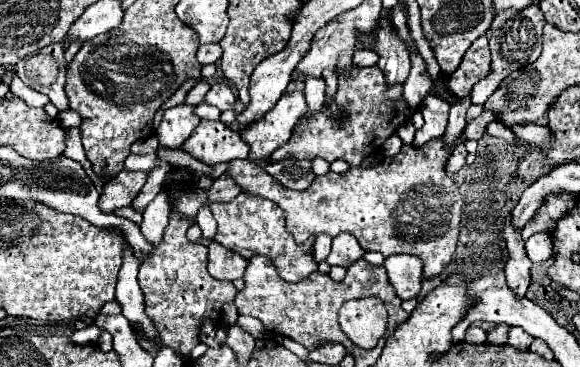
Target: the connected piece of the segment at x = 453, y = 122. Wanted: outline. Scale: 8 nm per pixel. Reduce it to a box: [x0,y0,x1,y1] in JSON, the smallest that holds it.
[442,96,472,146]

